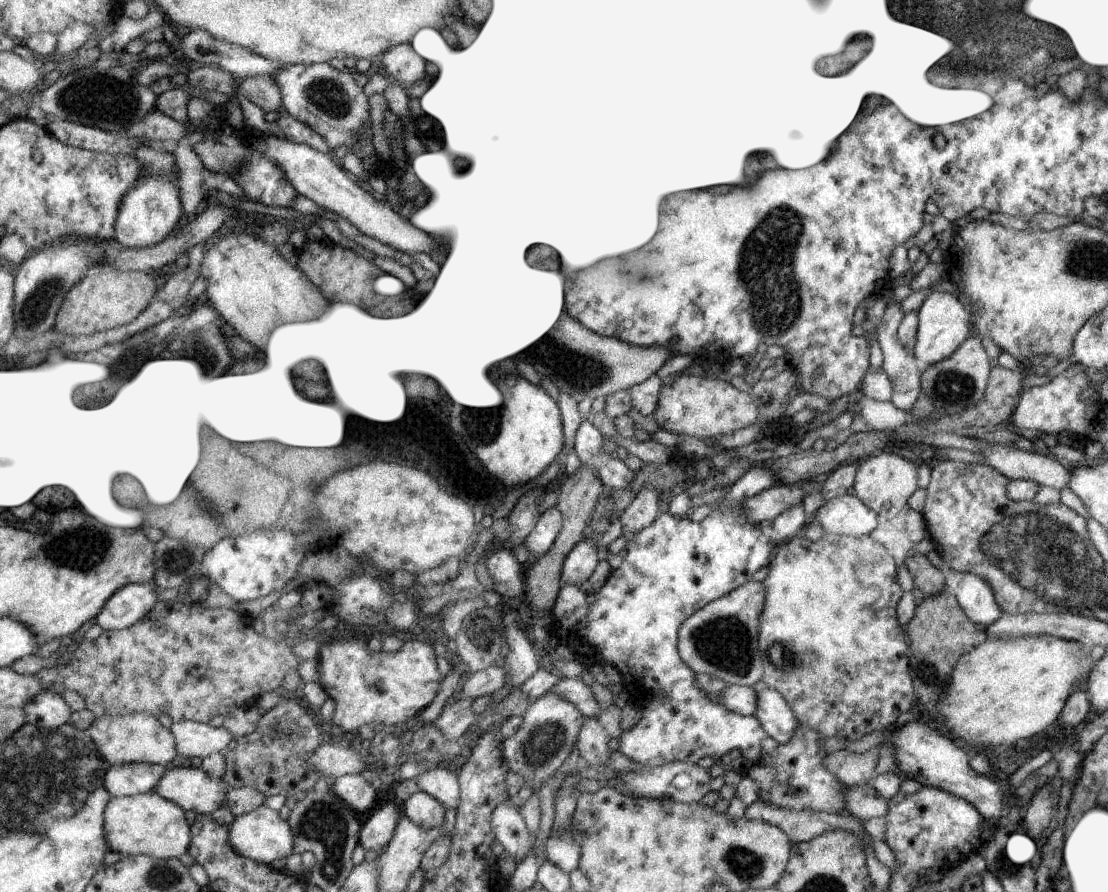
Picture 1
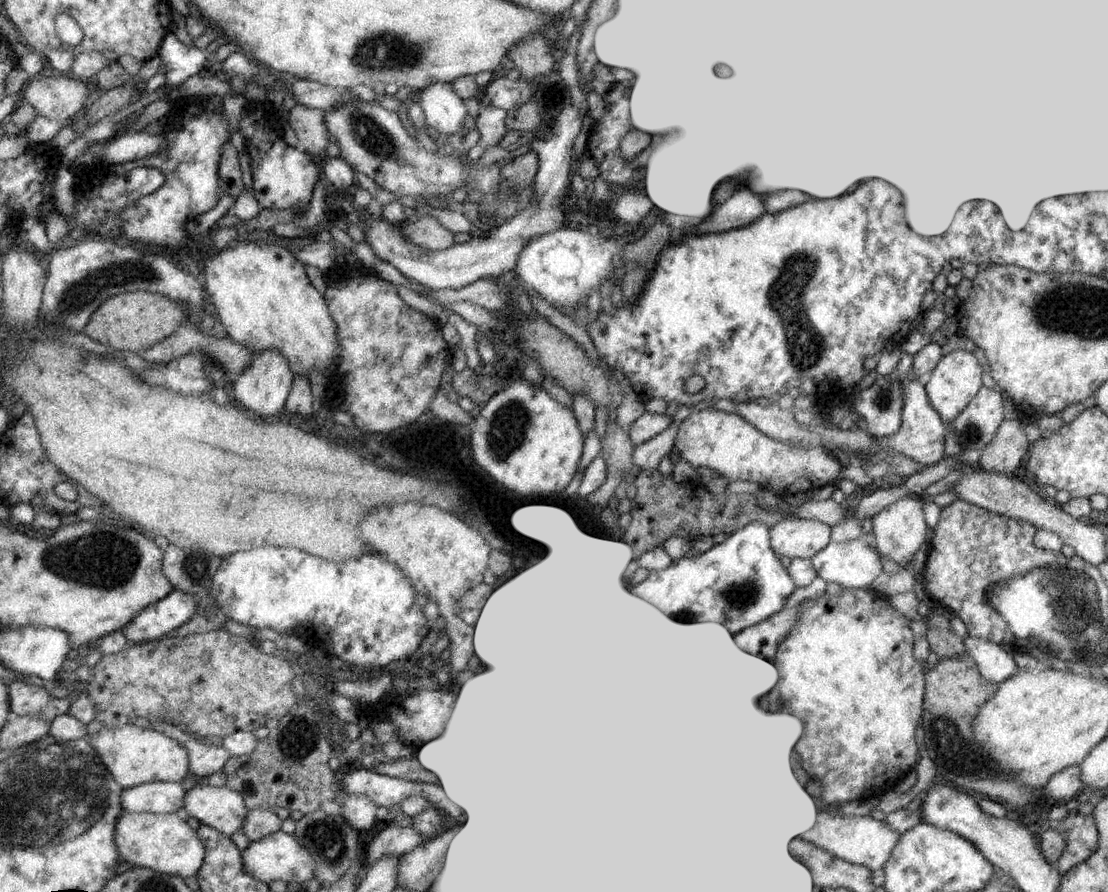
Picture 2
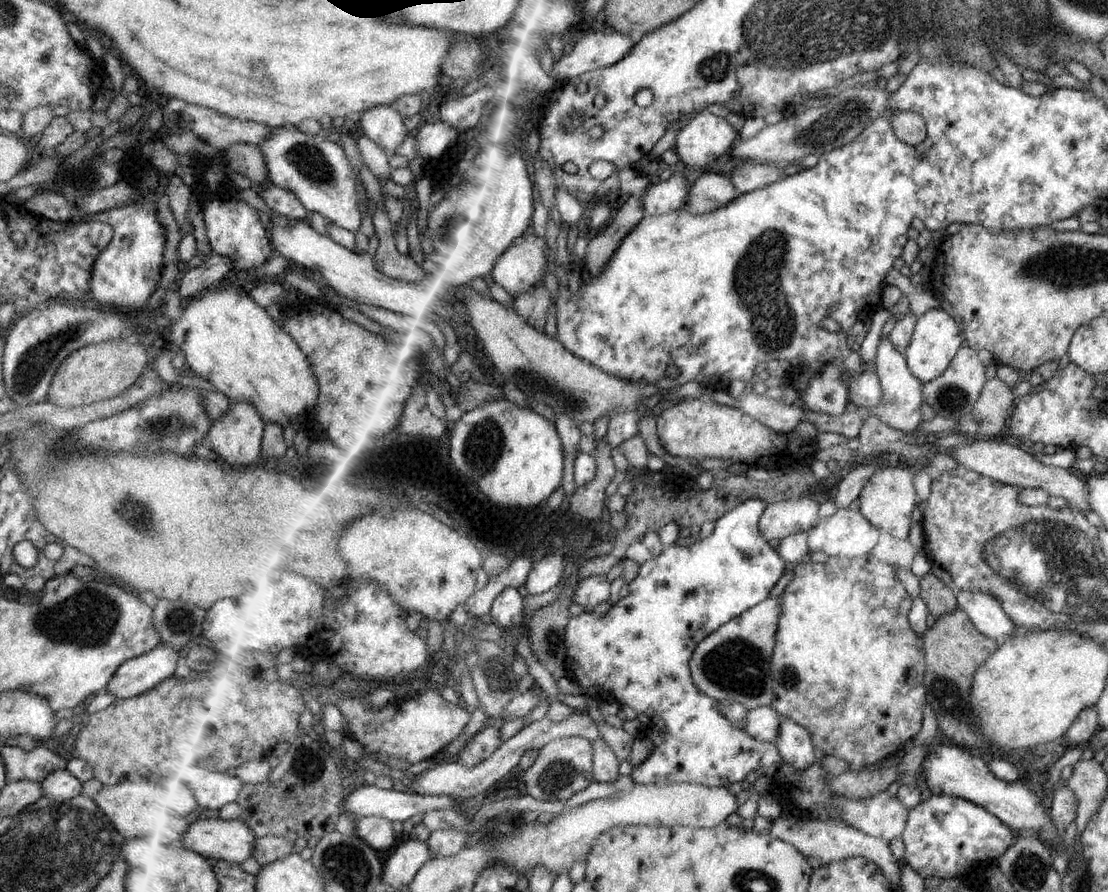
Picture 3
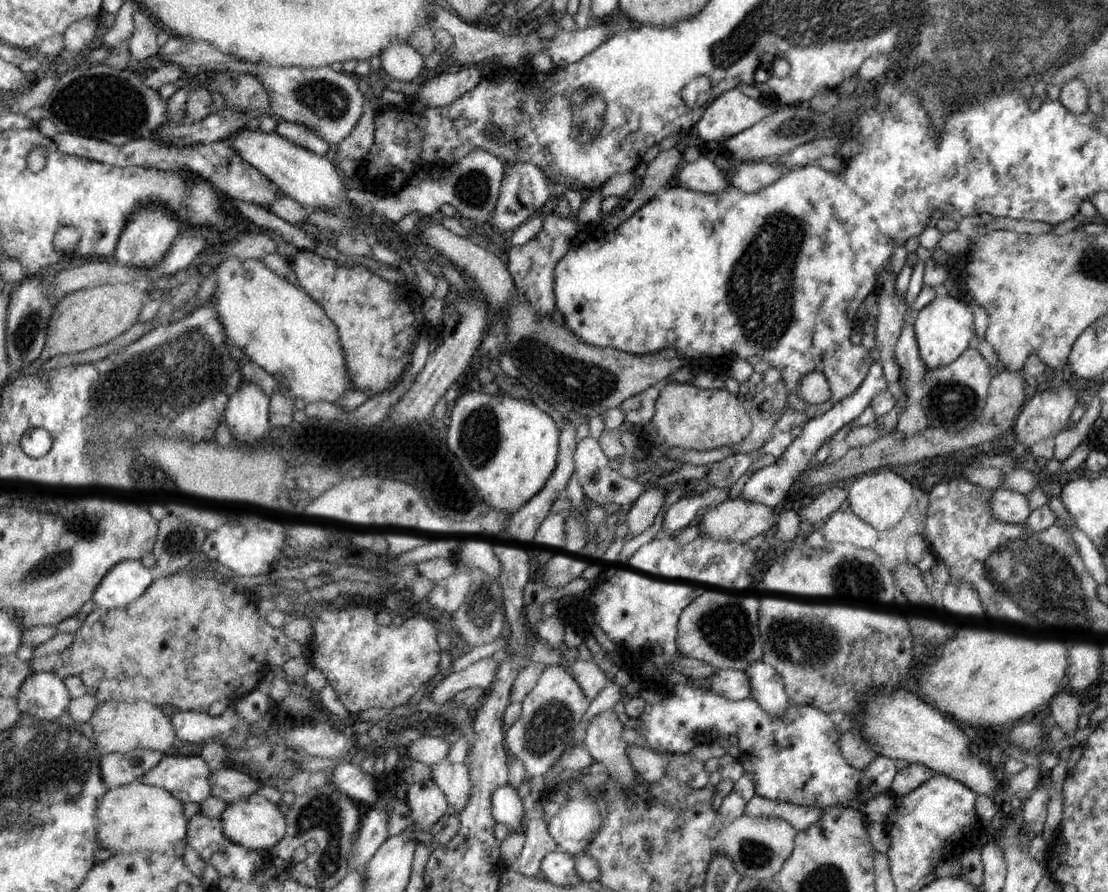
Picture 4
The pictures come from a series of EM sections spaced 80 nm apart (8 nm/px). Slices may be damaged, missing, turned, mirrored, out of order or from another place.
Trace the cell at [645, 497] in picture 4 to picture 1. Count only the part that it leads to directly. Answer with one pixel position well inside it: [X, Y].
[644, 508]

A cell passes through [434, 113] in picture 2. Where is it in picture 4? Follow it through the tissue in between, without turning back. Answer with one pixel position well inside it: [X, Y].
[400, 61]

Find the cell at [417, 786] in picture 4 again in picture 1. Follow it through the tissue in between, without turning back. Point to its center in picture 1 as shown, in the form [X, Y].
[422, 807]

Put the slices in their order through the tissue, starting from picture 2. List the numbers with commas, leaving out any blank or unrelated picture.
2, 3, 1, 4

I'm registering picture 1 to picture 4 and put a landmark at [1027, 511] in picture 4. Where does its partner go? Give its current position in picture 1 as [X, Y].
[1029, 494]

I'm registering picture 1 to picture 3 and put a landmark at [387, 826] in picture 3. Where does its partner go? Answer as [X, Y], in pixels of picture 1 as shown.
[368, 783]

